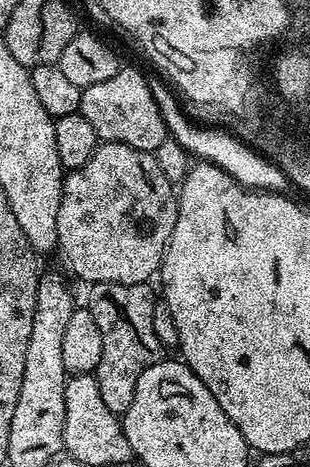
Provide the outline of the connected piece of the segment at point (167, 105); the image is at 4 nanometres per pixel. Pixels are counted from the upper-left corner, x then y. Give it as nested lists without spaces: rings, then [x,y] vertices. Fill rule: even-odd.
[[[154,75],[148,77],[148,87],[151,88],[151,94],[154,96],[155,102],[159,104],[160,115],[164,118],[166,131],[192,157],[200,161],[211,162],[217,167],[223,168],[245,189],[264,190],[268,193],[284,193],[290,187],[290,180],[278,165],[271,162],[267,156],[250,146],[249,143],[237,137],[232,131],[222,127],[219,127],[220,129],[207,128],[189,122],[186,114],[177,104],[178,95],[174,92],[174,89],[162,75]]]

